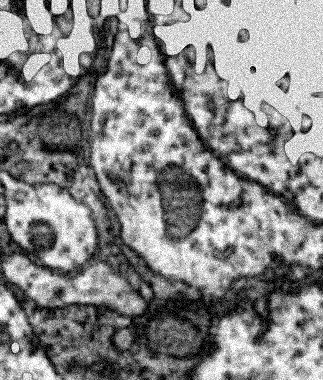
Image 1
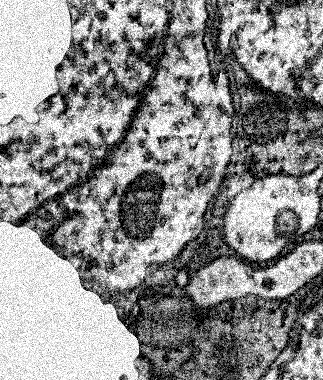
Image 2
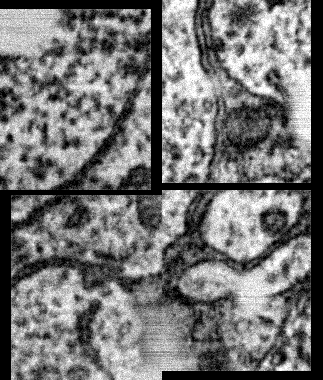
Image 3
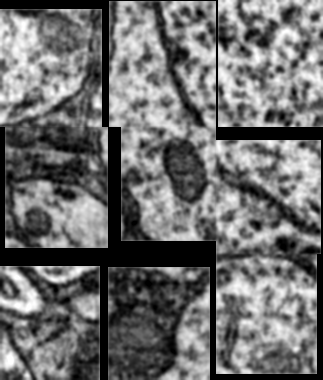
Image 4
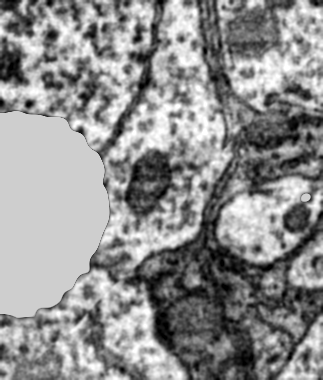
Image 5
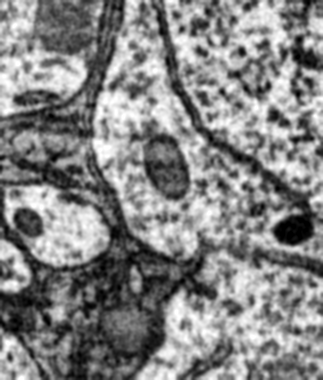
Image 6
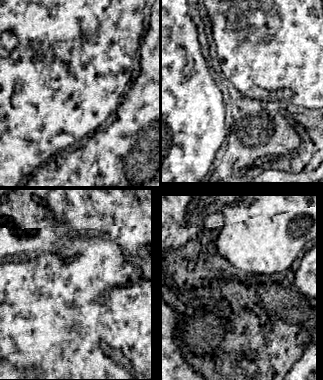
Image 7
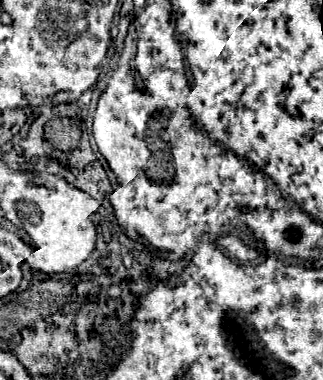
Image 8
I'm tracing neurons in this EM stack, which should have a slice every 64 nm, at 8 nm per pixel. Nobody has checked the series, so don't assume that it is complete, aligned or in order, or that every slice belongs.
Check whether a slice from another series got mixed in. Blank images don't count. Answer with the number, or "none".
none

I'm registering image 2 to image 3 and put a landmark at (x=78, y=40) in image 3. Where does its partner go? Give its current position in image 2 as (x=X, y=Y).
(x=86, y=40)

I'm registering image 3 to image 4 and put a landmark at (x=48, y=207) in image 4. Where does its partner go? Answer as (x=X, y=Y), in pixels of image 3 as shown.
(x=266, y=203)

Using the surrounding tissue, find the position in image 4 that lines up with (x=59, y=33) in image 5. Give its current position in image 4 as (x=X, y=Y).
(x=260, y=26)

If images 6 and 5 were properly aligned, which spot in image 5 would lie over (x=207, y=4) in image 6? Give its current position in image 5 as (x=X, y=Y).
(x=110, y=11)

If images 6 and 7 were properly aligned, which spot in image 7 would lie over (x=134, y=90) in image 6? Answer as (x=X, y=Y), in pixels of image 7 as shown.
(x=178, y=81)

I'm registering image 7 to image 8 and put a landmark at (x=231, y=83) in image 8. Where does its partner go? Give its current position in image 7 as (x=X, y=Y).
(x=73, y=73)

